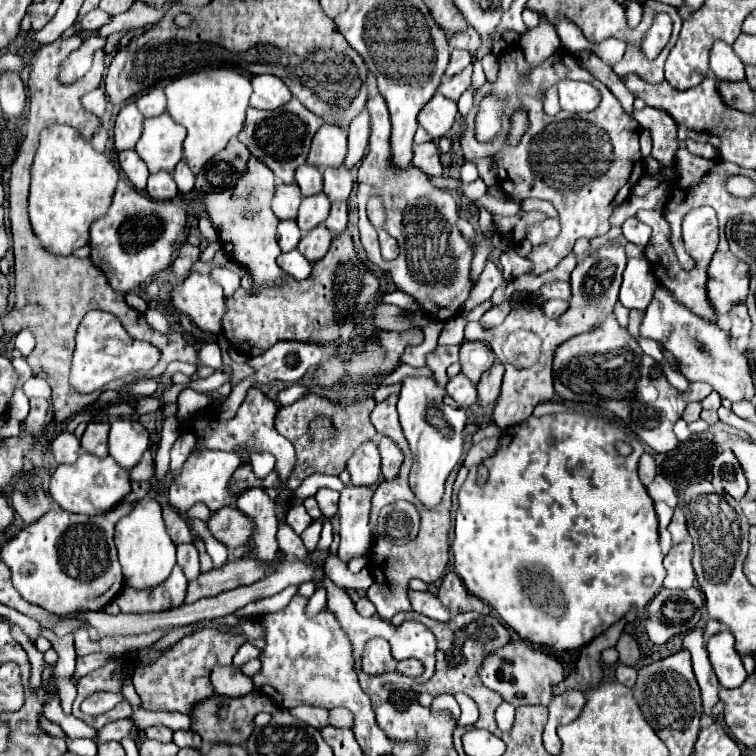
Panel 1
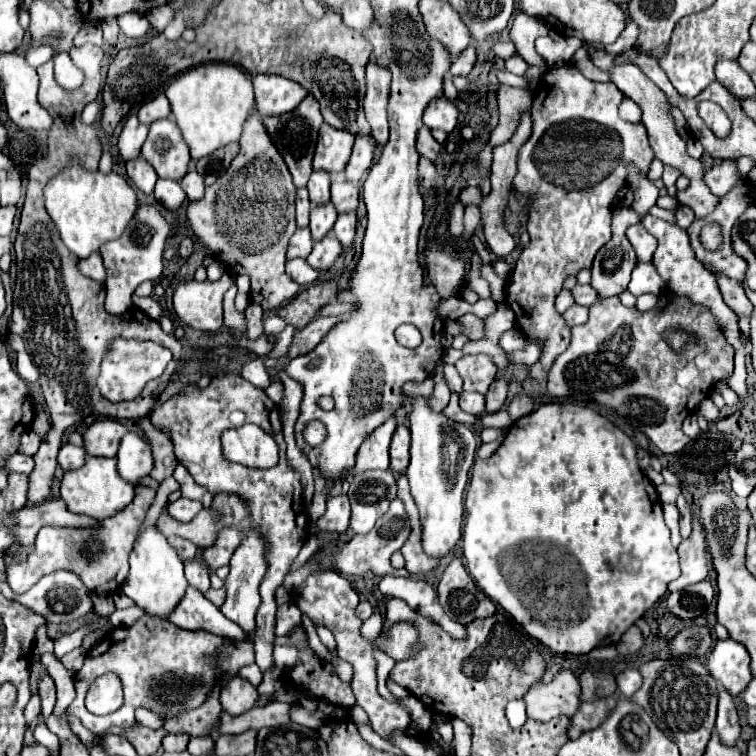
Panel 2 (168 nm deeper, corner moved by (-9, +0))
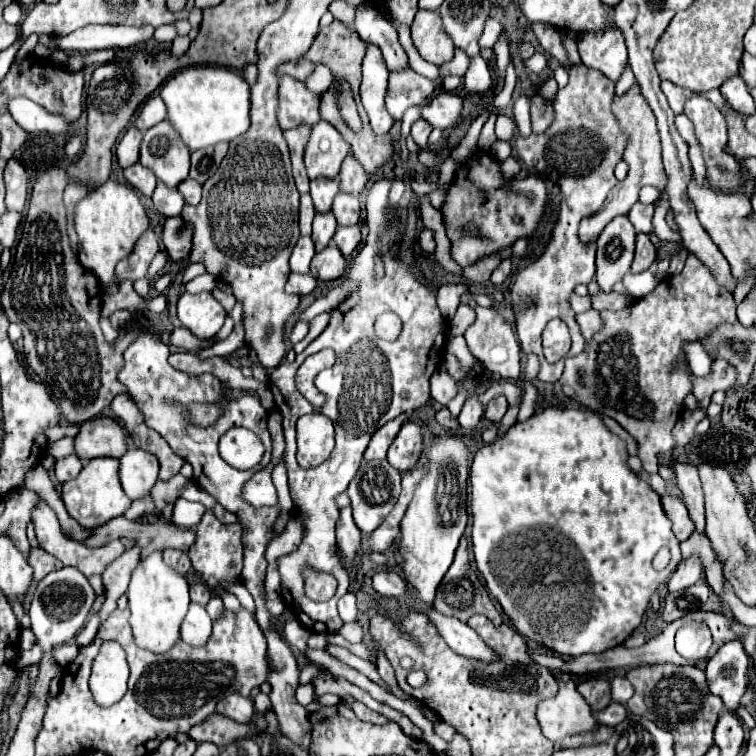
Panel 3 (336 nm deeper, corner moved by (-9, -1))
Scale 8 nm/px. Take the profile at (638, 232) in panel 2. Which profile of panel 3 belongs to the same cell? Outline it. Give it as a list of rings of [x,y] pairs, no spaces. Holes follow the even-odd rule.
[[[639,233],[637,235],[637,249],[635,249],[635,259],[631,263],[633,273],[643,273],[645,269],[651,267],[651,263],[657,259],[657,249],[653,249],[653,243],[649,241],[649,235]]]

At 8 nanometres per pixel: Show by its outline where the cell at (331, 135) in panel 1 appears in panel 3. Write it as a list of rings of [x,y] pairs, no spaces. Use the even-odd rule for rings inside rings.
[[[319,121],[317,125],[313,125],[311,129],[311,139],[307,143],[305,149],[305,165],[307,165],[307,173],[310,179],[317,179],[317,177],[337,177],[339,167],[343,163],[343,159],[349,155],[349,143],[339,135],[339,131],[329,125],[327,121]]]

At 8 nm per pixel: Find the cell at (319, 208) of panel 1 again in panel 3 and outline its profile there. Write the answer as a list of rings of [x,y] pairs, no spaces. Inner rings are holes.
[[[317,213],[315,215],[315,219],[313,219],[313,243],[315,243],[317,253],[327,247],[335,229],[337,229],[337,221],[335,221],[333,213]]]

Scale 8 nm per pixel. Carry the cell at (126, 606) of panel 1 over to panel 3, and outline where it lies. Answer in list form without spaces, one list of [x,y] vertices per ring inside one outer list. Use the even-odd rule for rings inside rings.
[[[191,603],[189,613],[181,625],[181,639],[191,647],[203,647],[211,633],[211,617],[205,607]]]

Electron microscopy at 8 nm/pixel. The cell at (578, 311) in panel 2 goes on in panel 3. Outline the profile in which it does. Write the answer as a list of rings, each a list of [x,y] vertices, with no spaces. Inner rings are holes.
[[[589,309],[585,313],[577,315],[577,323],[581,327],[581,333],[585,339],[591,339],[595,333],[601,331],[601,317],[595,309]]]

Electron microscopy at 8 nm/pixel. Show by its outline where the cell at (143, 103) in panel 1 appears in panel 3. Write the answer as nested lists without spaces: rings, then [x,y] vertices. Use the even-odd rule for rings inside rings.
[[[153,95],[153,97],[149,97],[145,101],[143,109],[139,111],[135,127],[141,129],[141,131],[147,131],[153,125],[161,123],[163,119],[167,119],[167,107],[165,107],[165,103],[163,103],[163,99],[159,95]]]

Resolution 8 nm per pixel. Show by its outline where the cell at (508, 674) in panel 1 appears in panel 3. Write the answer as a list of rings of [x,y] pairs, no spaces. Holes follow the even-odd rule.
[[[573,681],[561,683],[557,697],[539,703],[537,719],[543,735],[553,743],[599,727],[597,719],[587,707],[587,701],[581,697],[581,693],[577,693]]]

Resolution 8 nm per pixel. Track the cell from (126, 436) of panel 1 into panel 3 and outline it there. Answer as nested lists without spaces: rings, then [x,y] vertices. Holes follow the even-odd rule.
[[[129,447],[127,453],[119,461],[121,461],[119,477],[121,477],[121,485],[127,497],[131,501],[147,497],[159,479],[157,477],[159,475],[157,457],[153,457],[151,453],[143,449]]]

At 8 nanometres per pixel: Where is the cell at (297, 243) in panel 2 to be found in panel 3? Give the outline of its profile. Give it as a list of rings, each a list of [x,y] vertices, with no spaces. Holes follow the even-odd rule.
[[[299,237],[293,253],[291,253],[291,271],[295,273],[309,273],[309,263],[315,255],[315,249],[313,249],[313,241],[311,237]]]

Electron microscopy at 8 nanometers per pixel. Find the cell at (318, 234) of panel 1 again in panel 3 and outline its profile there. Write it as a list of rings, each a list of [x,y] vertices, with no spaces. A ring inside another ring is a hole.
[[[329,243],[321,253],[317,253],[311,263],[313,275],[323,283],[343,277],[345,267],[347,267],[347,261],[341,255],[341,251],[337,249],[337,245],[333,245],[333,243]]]

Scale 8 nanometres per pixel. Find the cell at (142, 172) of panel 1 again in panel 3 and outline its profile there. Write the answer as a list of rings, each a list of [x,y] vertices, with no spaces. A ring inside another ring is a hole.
[[[135,163],[135,165],[127,167],[125,169],[125,179],[145,197],[151,197],[153,191],[155,191],[155,185],[157,185],[157,179],[155,179],[153,171],[143,167],[141,163]]]

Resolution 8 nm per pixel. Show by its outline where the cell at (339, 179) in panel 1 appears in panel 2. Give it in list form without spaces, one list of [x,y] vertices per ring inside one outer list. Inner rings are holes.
[[[333,180],[331,182],[331,202],[335,204],[337,212],[349,212],[357,208],[359,188],[347,180]]]

